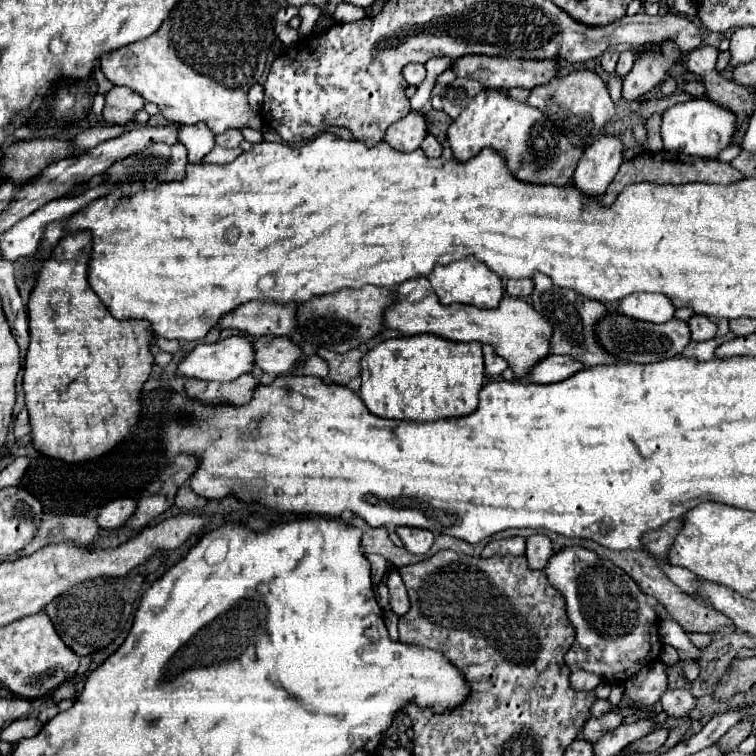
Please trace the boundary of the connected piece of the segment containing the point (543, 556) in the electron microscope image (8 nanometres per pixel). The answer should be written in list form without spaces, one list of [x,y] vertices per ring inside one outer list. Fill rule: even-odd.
[[[534,534],[526,540],[526,560],[530,570],[544,570],[552,554],[552,542],[544,534]]]

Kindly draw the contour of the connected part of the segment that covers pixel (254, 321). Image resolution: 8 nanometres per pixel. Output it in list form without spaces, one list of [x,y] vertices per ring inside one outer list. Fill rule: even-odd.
[[[250,302],[238,306],[234,312],[222,316],[218,326],[232,328],[250,336],[290,336],[296,328],[296,304],[262,304]]]

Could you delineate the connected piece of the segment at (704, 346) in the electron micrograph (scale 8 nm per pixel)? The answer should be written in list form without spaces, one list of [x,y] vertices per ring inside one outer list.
[[[728,332],[728,336],[724,336],[724,338],[714,338],[714,340],[710,340],[710,342],[690,342],[688,348],[686,348],[680,356],[692,358],[692,360],[696,360],[696,362],[712,360],[712,358],[714,358],[714,350],[716,350],[722,342],[732,340],[732,338],[734,338],[734,334]]]

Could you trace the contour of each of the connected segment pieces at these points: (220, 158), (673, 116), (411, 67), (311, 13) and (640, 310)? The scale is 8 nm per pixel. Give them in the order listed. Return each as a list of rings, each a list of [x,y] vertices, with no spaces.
[[[214,146],[214,150],[212,150],[210,154],[206,154],[200,164],[224,164],[224,162],[232,162],[232,160],[236,160],[236,156],[238,156],[240,152],[242,152],[242,148],[226,150],[226,148]]]
[[[686,102],[668,108],[662,114],[662,142],[664,150],[682,152],[686,156],[714,160],[726,146],[730,146],[734,134],[738,132],[738,118],[732,110],[720,106],[718,102]]]
[[[408,64],[402,70],[402,74],[404,74],[406,82],[414,84],[414,86],[418,86],[418,84],[422,84],[422,80],[426,80],[426,68],[424,68],[424,64]]]
[[[304,4],[304,6],[300,6],[298,16],[300,16],[302,24],[300,24],[298,32],[300,32],[302,36],[310,34],[310,32],[314,30],[314,26],[316,26],[316,22],[318,22],[320,14],[322,14],[322,12],[320,12],[320,10],[316,10],[316,6],[312,6],[312,4]]]
[[[636,292],[626,296],[616,312],[642,322],[668,322],[674,316],[674,310],[676,308],[666,300],[666,296]]]

